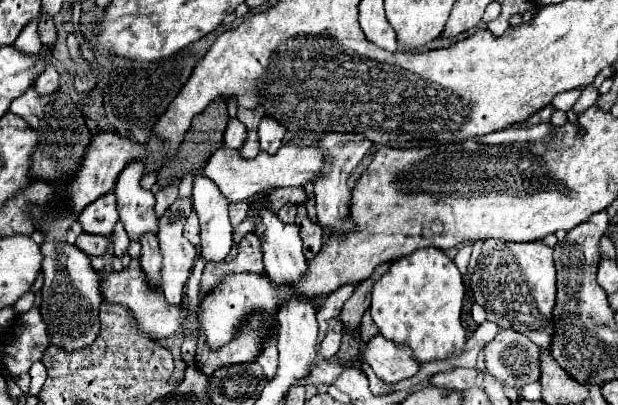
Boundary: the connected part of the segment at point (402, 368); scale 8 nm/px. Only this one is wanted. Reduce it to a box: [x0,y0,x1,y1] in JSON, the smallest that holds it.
[361,336,419,382]

